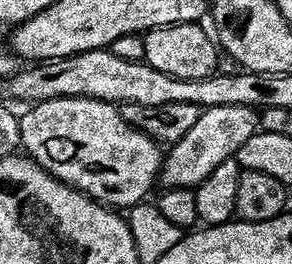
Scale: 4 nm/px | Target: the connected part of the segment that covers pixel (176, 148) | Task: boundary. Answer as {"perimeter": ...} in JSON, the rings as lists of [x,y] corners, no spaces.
{"perimeter":[[[215,106],[204,109],[199,122],[195,122],[195,126],[191,126],[191,130],[187,130],[187,134],[183,134],[183,138],[168,145],[161,161],[160,183],[165,188],[196,189],[197,185],[203,182],[203,178],[207,178],[207,174],[211,174],[211,170],[215,170],[215,166],[219,166],[219,162],[234,159],[239,146],[243,146],[243,142],[247,142],[247,138],[251,138],[251,134],[258,131],[258,128],[258,113],[247,106]]]}

